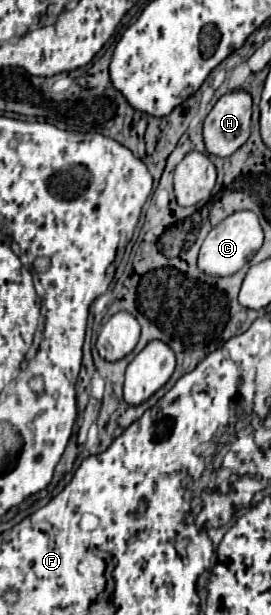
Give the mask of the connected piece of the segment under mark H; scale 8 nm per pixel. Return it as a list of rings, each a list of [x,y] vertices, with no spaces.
[[[232,91],[218,99],[204,121],[204,143],[210,155],[230,157],[250,137],[252,97]]]

